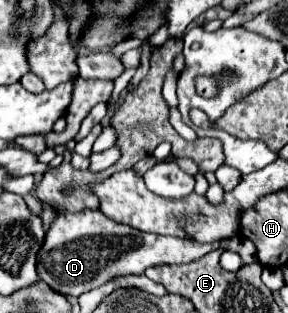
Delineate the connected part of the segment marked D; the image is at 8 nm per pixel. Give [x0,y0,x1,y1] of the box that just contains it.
[37,209,237,297]

